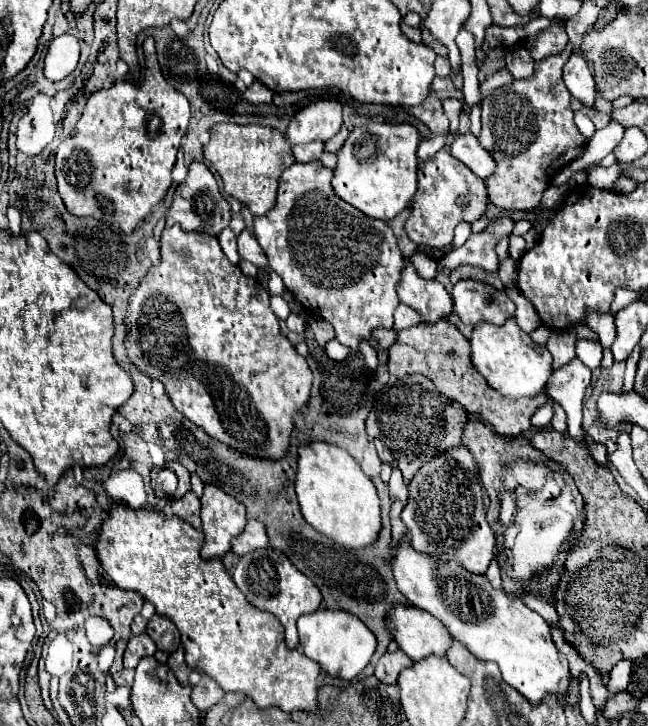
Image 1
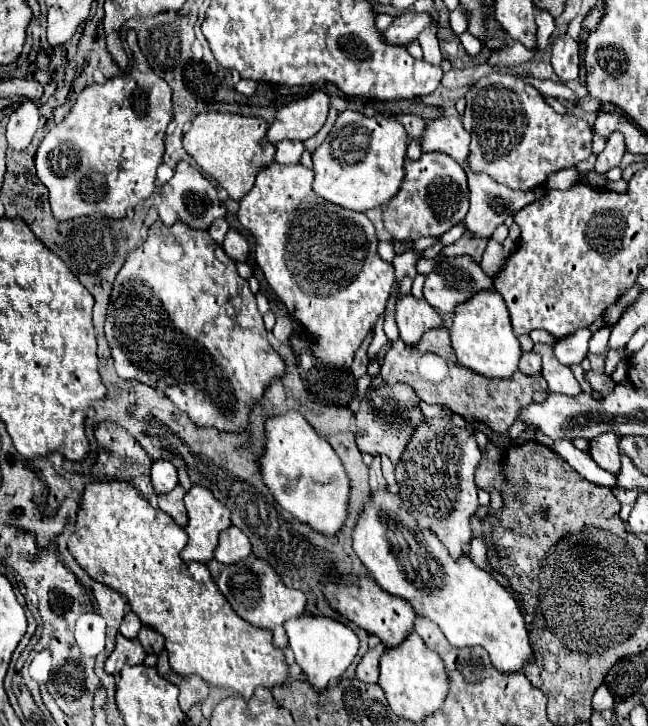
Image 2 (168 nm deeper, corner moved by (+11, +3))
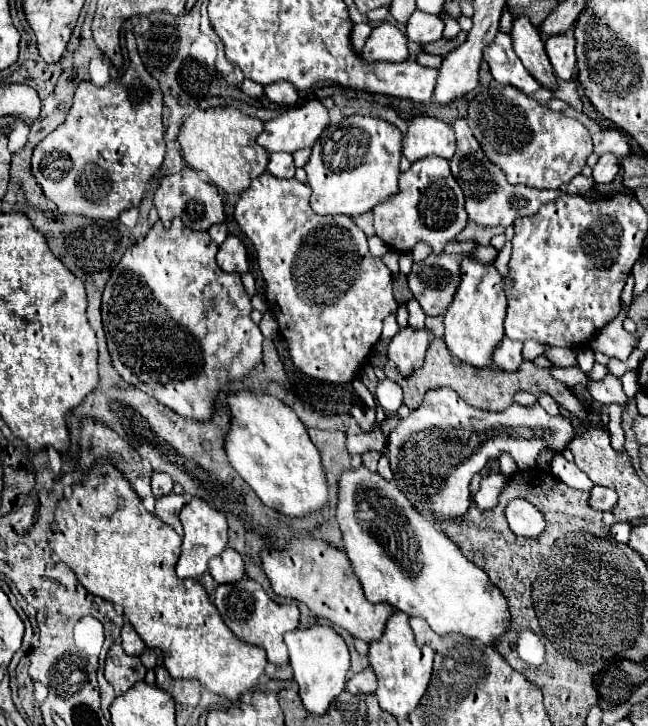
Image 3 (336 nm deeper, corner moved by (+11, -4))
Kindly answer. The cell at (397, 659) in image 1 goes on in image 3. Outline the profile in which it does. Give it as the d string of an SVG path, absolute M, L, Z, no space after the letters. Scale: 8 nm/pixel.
M367 667L367 669L359 671L357 675L353 675L347 681L347 689L351 693L375 693L377 691L377 677L371 671L371 667Z

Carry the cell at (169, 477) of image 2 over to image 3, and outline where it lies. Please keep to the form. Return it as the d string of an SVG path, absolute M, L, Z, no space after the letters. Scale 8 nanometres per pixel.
M153 473L151 487L153 487L153 495L159 499L173 491L173 479L169 479L169 475L165 475L165 473Z

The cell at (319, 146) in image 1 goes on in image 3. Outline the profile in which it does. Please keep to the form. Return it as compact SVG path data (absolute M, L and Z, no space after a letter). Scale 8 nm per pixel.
M271 153L269 155L269 165L267 171L275 177L285 177L291 179L295 175L295 163L293 163L293 155L291 153Z

